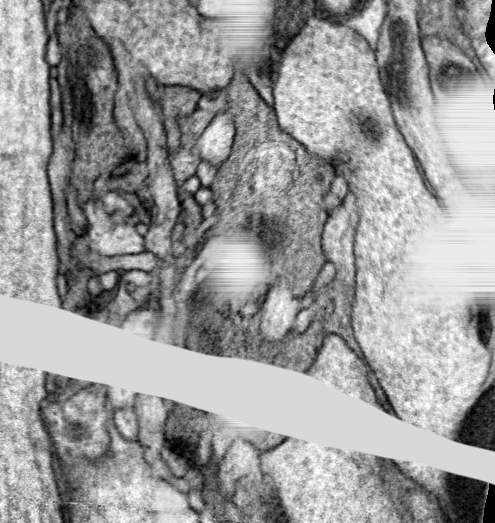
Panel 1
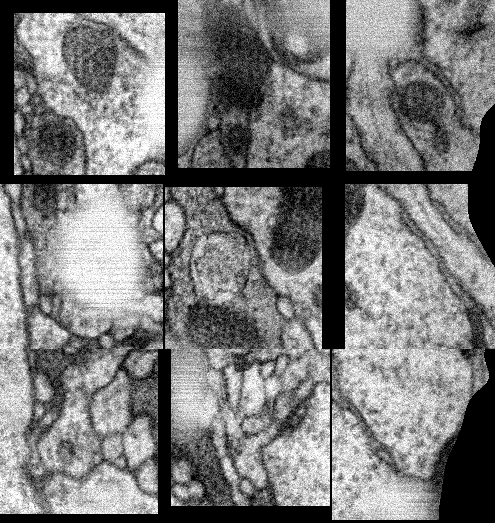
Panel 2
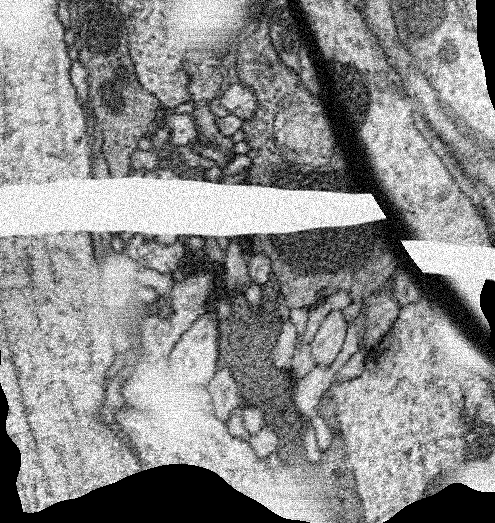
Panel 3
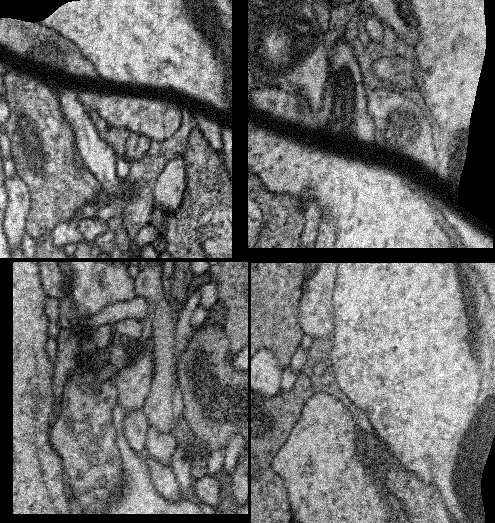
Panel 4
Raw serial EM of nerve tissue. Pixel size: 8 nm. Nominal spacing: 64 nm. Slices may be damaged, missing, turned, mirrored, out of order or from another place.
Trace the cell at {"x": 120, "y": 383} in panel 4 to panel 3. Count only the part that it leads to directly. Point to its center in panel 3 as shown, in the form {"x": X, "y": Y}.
{"x": 194, "y": 360}

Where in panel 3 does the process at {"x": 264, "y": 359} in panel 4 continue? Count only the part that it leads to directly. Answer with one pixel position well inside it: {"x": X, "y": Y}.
{"x": 327, "y": 345}

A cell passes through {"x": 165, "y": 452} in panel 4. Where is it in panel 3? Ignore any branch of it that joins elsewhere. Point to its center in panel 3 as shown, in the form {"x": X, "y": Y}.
{"x": 237, "y": 428}

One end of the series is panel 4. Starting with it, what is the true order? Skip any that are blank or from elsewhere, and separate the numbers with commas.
4, 1, 2, 3

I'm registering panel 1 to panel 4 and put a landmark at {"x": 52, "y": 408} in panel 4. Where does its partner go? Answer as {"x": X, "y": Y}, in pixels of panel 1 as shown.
{"x": 44, "y": 394}

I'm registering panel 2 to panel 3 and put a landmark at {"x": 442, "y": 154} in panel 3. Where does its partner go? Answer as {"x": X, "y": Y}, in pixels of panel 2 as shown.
{"x": 435, "y": 251}

